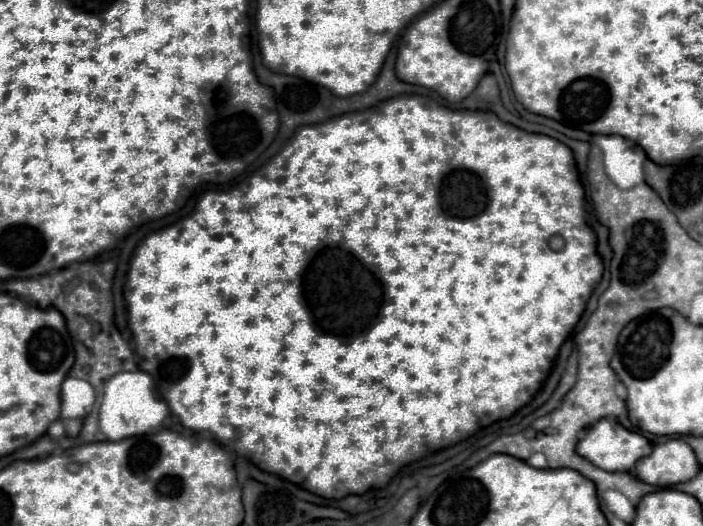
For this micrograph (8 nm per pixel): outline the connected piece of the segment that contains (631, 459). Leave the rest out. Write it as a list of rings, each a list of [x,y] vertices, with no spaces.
[[[606,418],[606,420],[596,422],[586,432],[586,436],[576,446],[576,452],[578,452],[578,456],[590,460],[594,466],[598,466],[598,468],[602,468],[606,472],[632,472],[634,464],[640,458],[644,458],[644,456],[648,456],[652,452],[652,444],[642,434],[630,432],[630,430],[622,428],[616,420]]]

